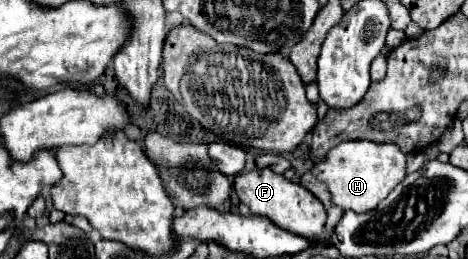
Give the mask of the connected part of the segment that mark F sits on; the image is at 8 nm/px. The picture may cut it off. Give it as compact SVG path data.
M254 168L250 172L242 172L240 176L234 178L234 190L240 202L246 204L252 214L264 216L274 224L278 224L280 228L298 232L298 236L306 236L308 240L318 240L318 236L326 226L328 214L324 204L316 196L312 196L312 192L302 188L302 184L286 180L284 176L272 172L270 168L264 168L264 170Z

